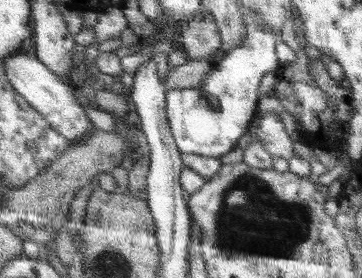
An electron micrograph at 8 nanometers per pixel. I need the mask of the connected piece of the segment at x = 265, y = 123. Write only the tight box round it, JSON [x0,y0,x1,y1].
[254,112,293,160]

